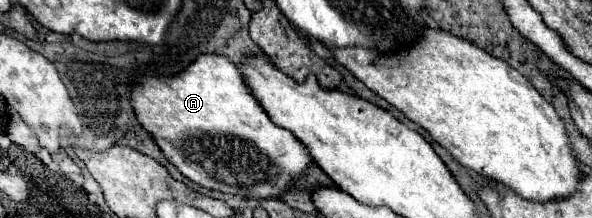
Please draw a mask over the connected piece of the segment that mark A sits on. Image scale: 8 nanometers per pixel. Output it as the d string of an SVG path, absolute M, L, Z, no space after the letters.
M200 54L200 58L174 76L142 74L140 82L130 88L130 102L140 126L152 136L156 146L160 146L168 162L188 180L210 190L248 198L278 198L312 162L306 148L288 130L270 122L268 114L246 88L240 68L218 54Z

